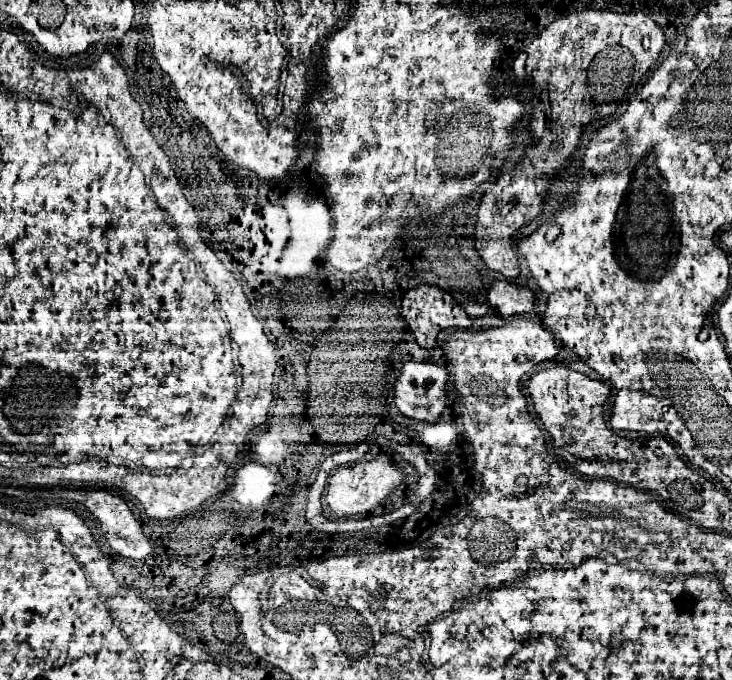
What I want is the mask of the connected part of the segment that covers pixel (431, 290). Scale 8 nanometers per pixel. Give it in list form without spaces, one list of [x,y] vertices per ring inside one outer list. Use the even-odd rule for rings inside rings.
[[[416,285],[402,293],[402,317],[408,329],[414,333],[414,339],[420,347],[430,349],[436,341],[438,331],[448,327],[472,327],[472,321],[466,317],[464,309],[450,297],[450,293],[442,291],[436,285]]]

